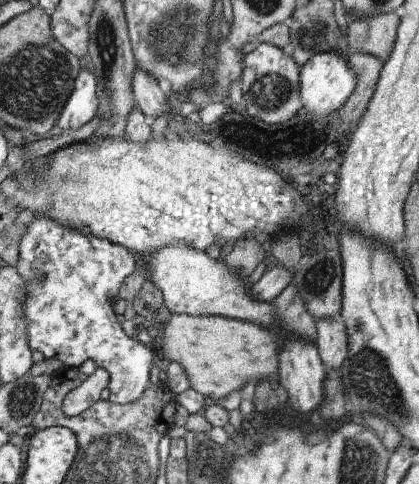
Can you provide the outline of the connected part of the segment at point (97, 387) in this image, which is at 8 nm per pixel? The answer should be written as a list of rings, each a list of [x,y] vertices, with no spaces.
[[[97,367],[83,379],[83,383],[72,389],[63,398],[61,409],[65,417],[75,417],[92,403],[99,400],[99,395],[108,387],[109,376],[103,368]]]

